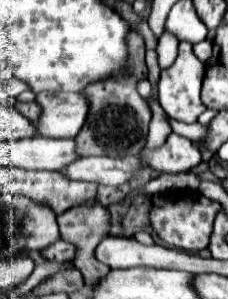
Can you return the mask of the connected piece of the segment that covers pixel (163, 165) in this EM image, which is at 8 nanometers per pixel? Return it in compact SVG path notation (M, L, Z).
M170 134L168 142L160 146L160 150L148 150L148 162L146 168L160 172L160 174L176 174L176 172L190 172L202 162L202 154L198 148L192 146L192 142L184 136Z

